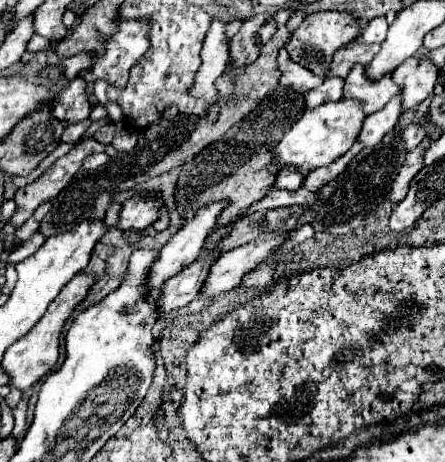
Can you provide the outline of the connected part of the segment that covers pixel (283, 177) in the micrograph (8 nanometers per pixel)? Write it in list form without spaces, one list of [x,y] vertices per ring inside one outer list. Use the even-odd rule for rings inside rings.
[[[284,167],[284,169],[276,171],[274,187],[276,189],[290,189],[290,191],[294,191],[294,189],[298,189],[302,185],[302,179],[304,179],[302,173],[298,173],[298,171],[286,171],[286,167]]]

